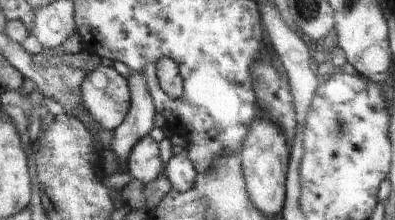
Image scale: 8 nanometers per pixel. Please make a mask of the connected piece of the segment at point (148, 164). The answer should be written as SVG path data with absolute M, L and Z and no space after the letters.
M150 135L140 141L129 160L129 173L146 185L158 181L164 175L167 165L160 157L160 142Z

